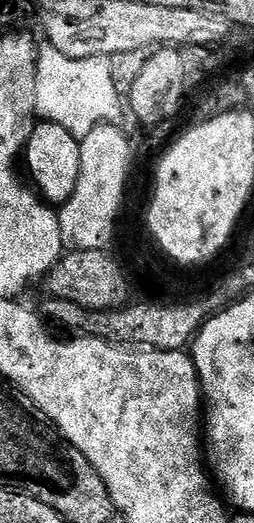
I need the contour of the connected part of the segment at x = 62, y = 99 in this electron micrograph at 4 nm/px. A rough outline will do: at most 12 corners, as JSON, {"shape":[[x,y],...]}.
{"shape":[[98,57],[36,59],[36,113],[69,131],[113,120]]}

